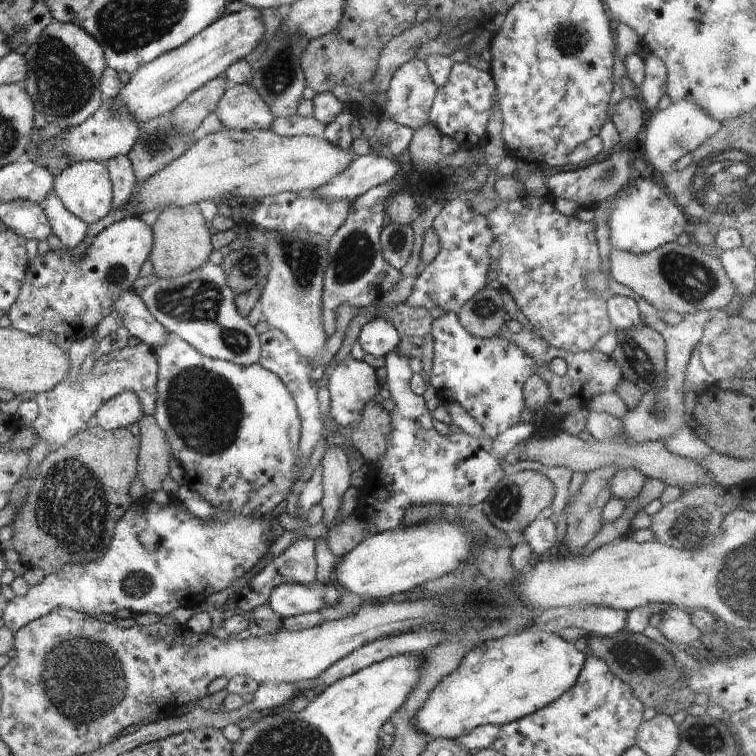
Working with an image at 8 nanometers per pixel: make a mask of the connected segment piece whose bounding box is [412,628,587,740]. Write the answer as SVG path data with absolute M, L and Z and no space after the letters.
M531 628L499 639L484 640L462 658L459 668L444 676L436 684L427 702L418 708L417 714L412 718L414 728L416 732L424 732L430 740L435 738L458 740L480 725L502 726L520 720L548 706L553 700L560 698L568 688L572 688L578 680L586 657L584 652L578 651L574 644L564 640L560 634L534 632Z

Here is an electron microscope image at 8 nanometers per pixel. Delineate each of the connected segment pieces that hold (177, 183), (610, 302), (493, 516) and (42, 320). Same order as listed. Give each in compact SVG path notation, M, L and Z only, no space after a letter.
M223 128L221 131L213 134L204 134L199 137L199 139L188 149L184 154L181 154L176 160L173 160L168 166L165 166L162 170L156 172L154 176L150 176L148 180L144 180L142 184L137 184L134 188L134 192L132 192L132 198L128 200L128 204L123 208L128 208L128 206L142 206L142 208L138 208L140 212L148 212L150 210L154 210L154 208L166 208L166 206L170 206L170 204L176 204L176 206L180 206L180 208L184 208L184 206L190 206L190 204L201 202L202 200L214 200L216 198L222 198L225 194L230 194L230 192L234 192L236 196L244 196L244 198L256 198L260 199L265 196L274 196L275 194L280 194L283 192L295 192L302 193L308 192L310 190L316 190L316 188L320 188L320 186L324 186L326 182L330 182L336 174L340 174L346 166L353 161L354 154L351 150L342 150L342 148L338 148L338 146L334 146L334 144L330 144L327 140L324 140L322 137L317 136L295 136L295 137L285 137L278 136L272 130L251 130L251 131L241 131L238 130L230 130L227 128Z
M611 294L606 300L608 318L614 330L627 330L644 325L634 298Z
M534 470L505 474L502 480L492 488L488 498L480 504L481 511L498 530L505 532L523 532L540 512L552 504L556 488L548 476Z
M133 215L110 224L88 240L77 258L64 248L60 251L50 250L45 256L37 255L29 262L18 298L8 311L11 327L31 335L46 332L64 334L72 341L92 335L101 320L112 312L120 294L131 290L134 280L139 277L142 264L149 260L153 246L153 230L140 216Z

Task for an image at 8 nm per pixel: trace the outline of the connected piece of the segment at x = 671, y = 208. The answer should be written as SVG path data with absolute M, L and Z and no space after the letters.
M637 175L632 184L623 189L618 196L618 200L612 204L608 212L608 228L613 248L634 254L649 253L663 244L677 241L678 236L684 231L690 231L689 218L666 191L654 184L650 175Z

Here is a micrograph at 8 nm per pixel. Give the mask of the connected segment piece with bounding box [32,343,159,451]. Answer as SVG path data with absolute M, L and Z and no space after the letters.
M139 343L134 347L128 345L108 356L100 356L91 370L79 378L77 376L81 372L79 370L78 373L78 358L72 354L72 368L68 376L62 382L58 382L52 390L33 396L39 410L32 424L34 430L41 440L50 444L53 451L59 446L64 446L74 434L83 431L84 424L107 400L126 390L138 396L144 415L153 416L156 408L158 371L155 348L146 343Z

